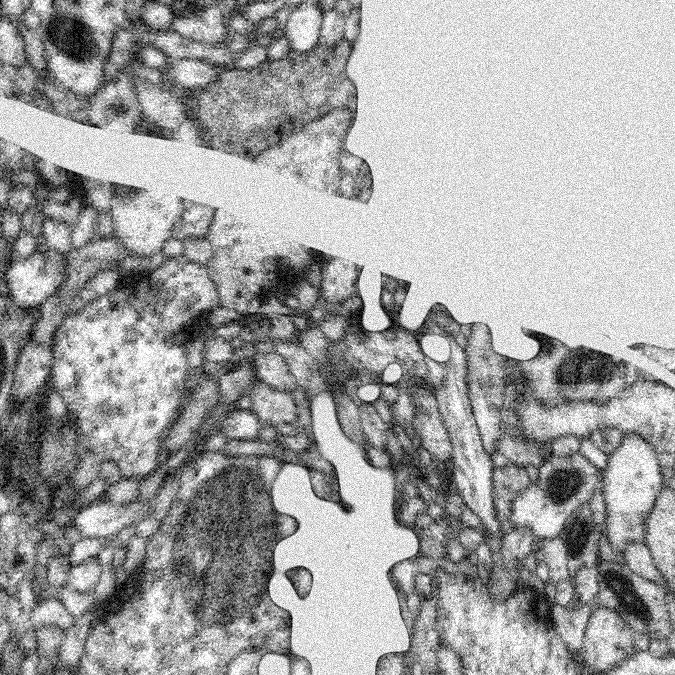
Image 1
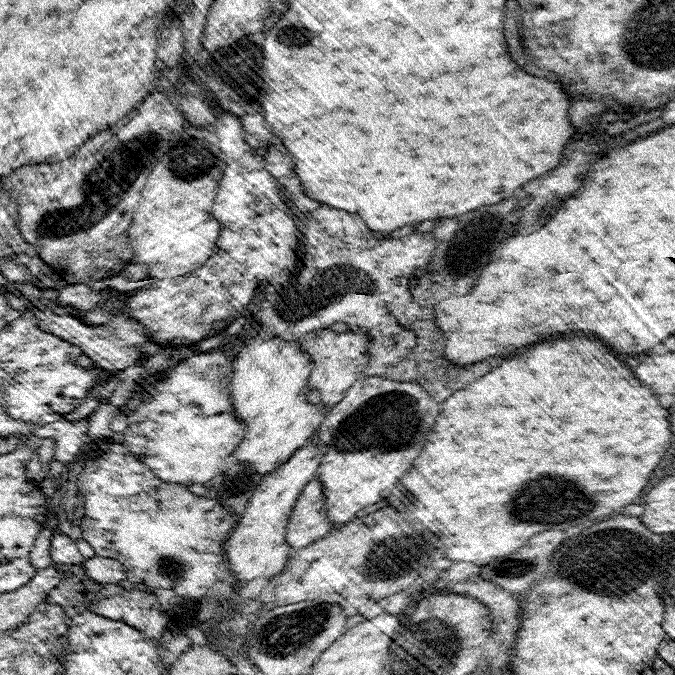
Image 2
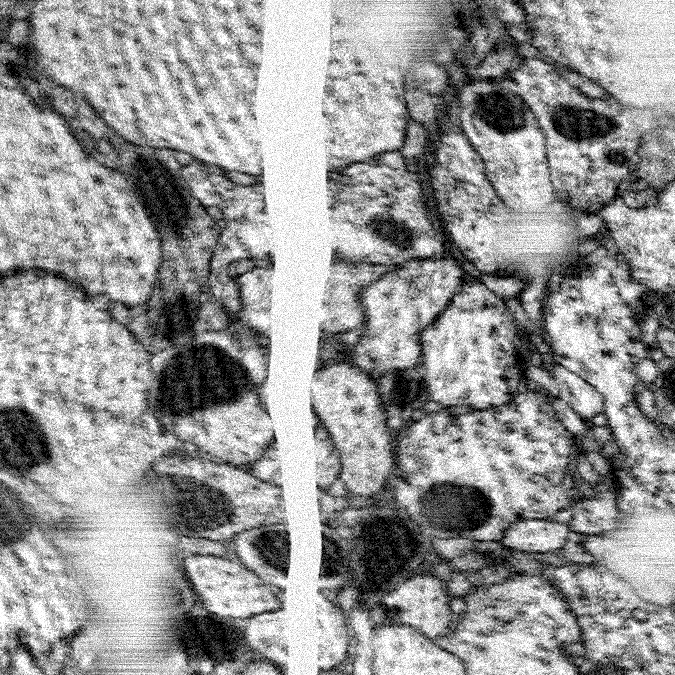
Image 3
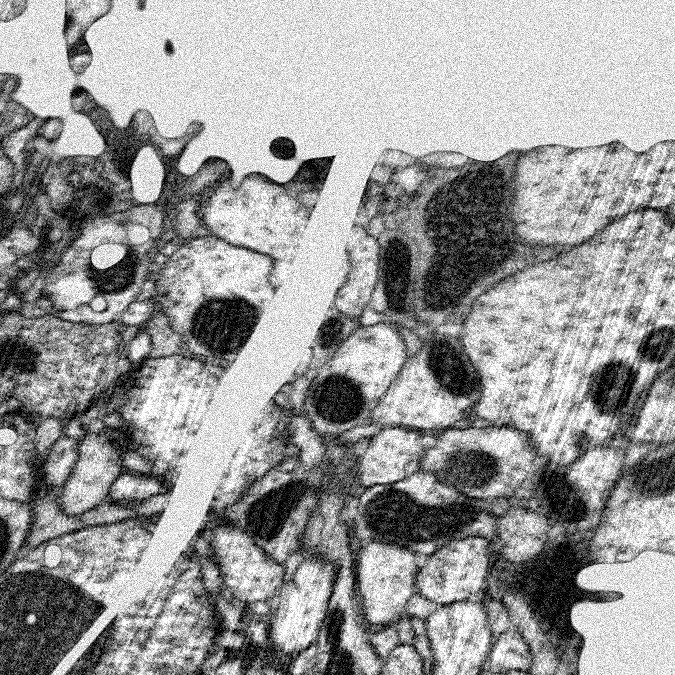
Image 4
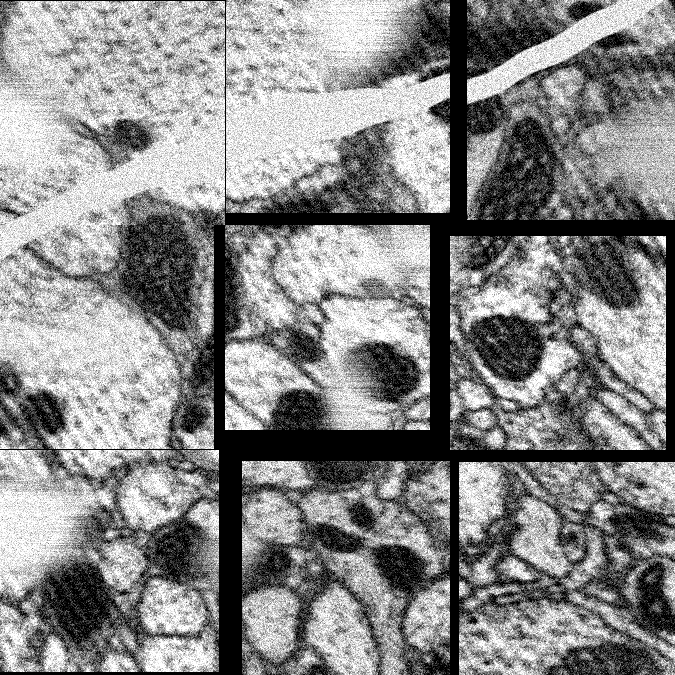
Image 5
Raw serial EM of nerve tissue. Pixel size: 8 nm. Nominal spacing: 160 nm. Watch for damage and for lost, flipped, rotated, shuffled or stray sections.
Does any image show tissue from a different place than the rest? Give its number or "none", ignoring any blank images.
1

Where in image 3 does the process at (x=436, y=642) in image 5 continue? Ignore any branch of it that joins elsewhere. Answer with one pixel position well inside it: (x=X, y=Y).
(x=422, y=602)

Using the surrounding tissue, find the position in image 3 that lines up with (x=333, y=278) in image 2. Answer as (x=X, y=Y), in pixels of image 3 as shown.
(x=386, y=218)

